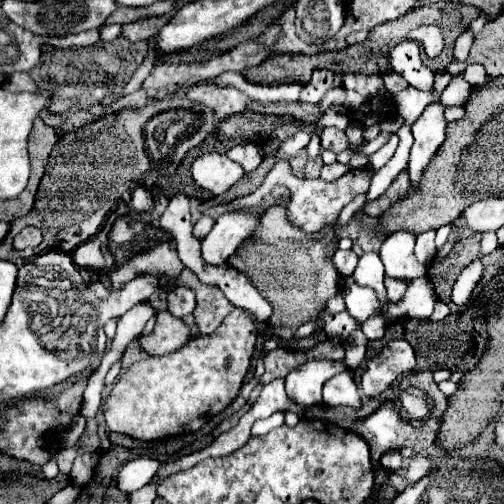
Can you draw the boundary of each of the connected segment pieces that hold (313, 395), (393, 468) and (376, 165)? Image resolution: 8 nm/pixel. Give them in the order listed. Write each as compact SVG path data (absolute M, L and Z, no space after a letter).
M346 359L340 361L308 361L286 375L286 393L302 409L322 403L322 385L340 371L348 369Z
M386 451L380 459L380 465L388 471L388 473L398 473L402 471L402 455L398 451Z
M393 134L384 147L380 147L380 150L376 151L372 157L370 157L370 167L376 171L380 169L392 155L394 155L394 149L399 143L399 138L396 134Z

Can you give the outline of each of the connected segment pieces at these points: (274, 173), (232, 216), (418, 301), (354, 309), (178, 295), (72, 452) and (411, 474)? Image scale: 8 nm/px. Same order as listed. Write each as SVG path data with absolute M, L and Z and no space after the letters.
M278 159L269 171L264 183L250 195L242 197L242 199L236 199L236 201L230 201L228 203L228 209L230 211L236 211L236 209L252 209L256 205L260 205L260 199L270 195L272 193L272 185L278 187L277 184L284 184L292 197L290 197L290 203L288 203L288 217L290 217L290 223L302 227L306 233L316 233L320 227L324 225L334 225L338 213L358 195L358 193L364 193L368 191L370 187L370 179L372 179L372 169L352 169L350 173L342 175L340 179L336 181L326 182L322 181L320 177L314 179L300 179L294 173L287 161Z
M236 211L220 215L212 231L202 239L204 261L210 265L226 263L226 259L238 251L242 241L254 233L260 217L262 211L258 213Z
M420 277L408 283L408 291L404 295L404 301L392 303L388 311L388 321L410 317L410 319L428 319L432 315L436 303L436 295L432 289L432 283L428 277Z
M348 277L348 285L342 289L344 301L346 301L346 311L360 323L364 323L376 309L380 309L378 297L370 287L360 287Z
M178 287L168 293L168 311L174 317L186 317L194 311L194 307L196 307L196 295L192 289Z
M70 447L70 449L62 449L58 455L56 455L56 463L60 467L62 473L68 473L70 475L70 469L72 469L72 461L76 459L76 447Z
M414 455L410 461L408 461L408 467L404 469L404 479L408 485L412 483L418 483L420 477L424 477L428 473L428 467L432 463L432 457L428 455Z

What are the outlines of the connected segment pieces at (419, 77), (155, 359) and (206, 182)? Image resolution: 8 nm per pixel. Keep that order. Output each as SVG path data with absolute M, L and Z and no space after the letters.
M402 41L394 49L390 49L390 65L392 71L402 75L416 89L434 95L432 103L440 103L440 97L434 91L434 73L422 63L420 47L416 41Z
M236 309L220 325L220 333L198 335L174 353L150 355L134 363L118 377L102 405L106 425L110 431L126 433L140 441L198 431L238 395L250 367L254 343L254 321L244 311Z
M204 153L192 165L194 181L214 195L226 193L244 175L246 171L222 153Z

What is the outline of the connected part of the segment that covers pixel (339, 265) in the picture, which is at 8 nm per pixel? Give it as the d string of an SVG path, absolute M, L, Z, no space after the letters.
M336 251L334 253L334 265L342 275L352 275L352 271L356 269L356 261L354 261L354 253L352 251Z

